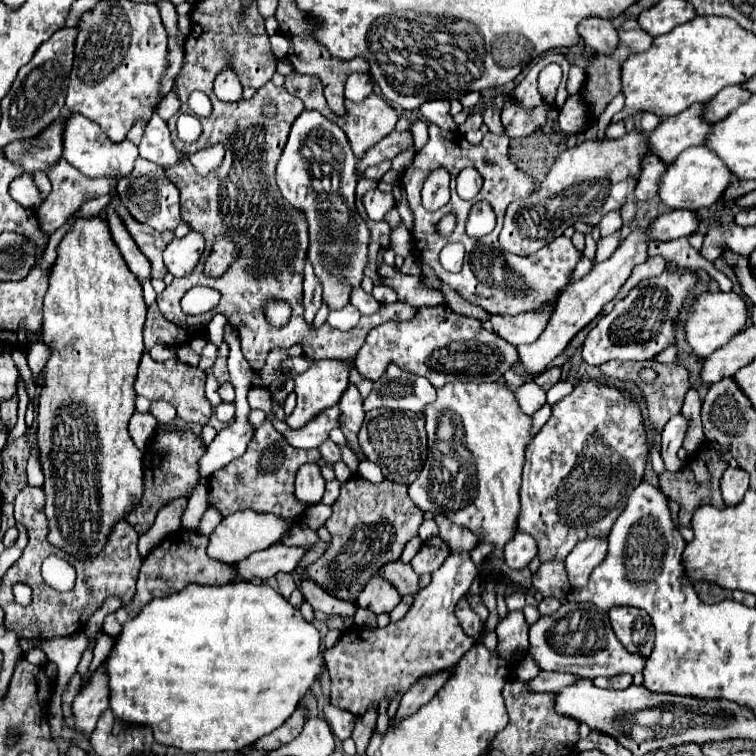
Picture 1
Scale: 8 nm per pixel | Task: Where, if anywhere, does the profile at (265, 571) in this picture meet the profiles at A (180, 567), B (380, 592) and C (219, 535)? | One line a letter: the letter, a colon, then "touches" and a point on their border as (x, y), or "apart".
A: touches (237, 571)
B: apart
C: touches (256, 551)

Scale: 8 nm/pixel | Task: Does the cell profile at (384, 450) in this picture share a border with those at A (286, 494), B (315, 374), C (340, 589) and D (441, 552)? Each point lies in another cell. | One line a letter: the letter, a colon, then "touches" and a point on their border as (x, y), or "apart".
A: apart
B: apart
C: touches (397, 482)
D: apart

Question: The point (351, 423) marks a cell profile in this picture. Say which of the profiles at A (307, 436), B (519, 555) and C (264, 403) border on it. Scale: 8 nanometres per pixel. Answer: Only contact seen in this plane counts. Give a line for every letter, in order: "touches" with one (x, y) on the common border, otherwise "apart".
A: touches (339, 415)
B: apart
C: apart

